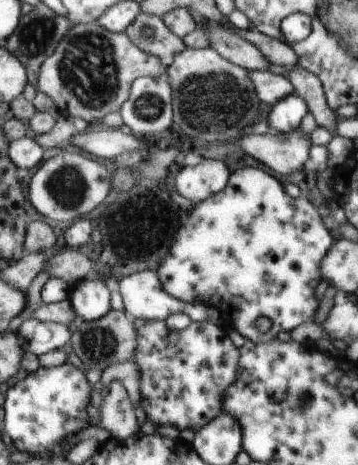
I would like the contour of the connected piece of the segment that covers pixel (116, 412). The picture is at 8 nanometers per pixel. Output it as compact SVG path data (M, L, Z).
M115 380L109 384L109 393L99 411L100 427L107 430L111 437L127 439L140 433L133 402L122 381Z

